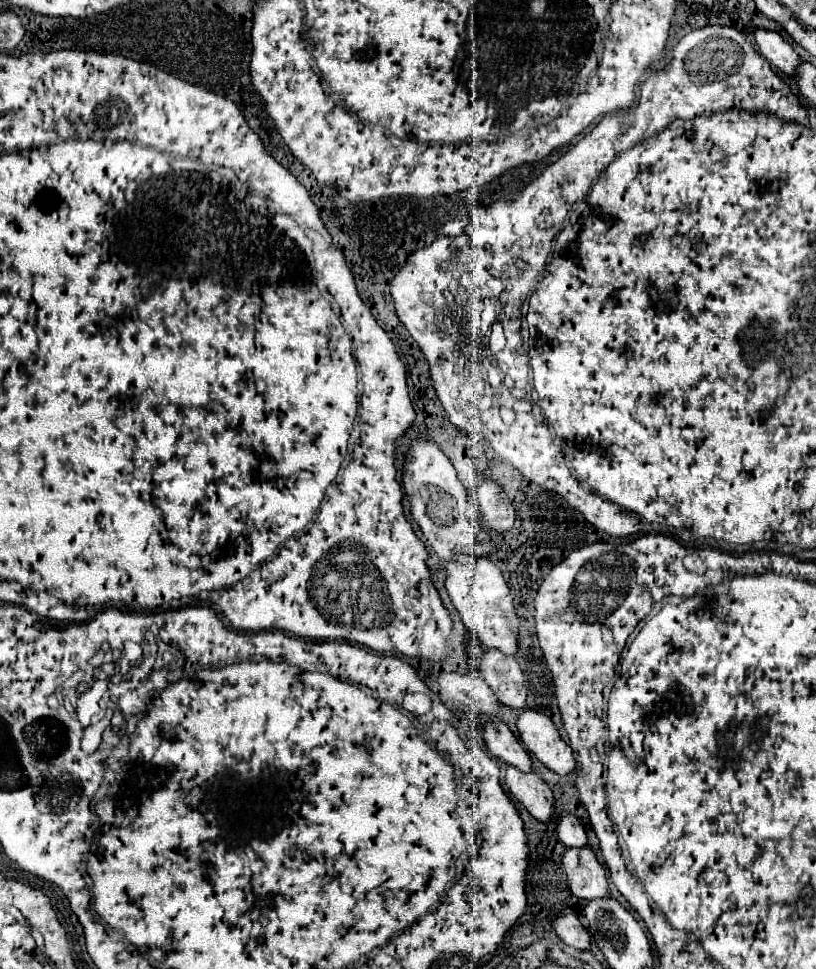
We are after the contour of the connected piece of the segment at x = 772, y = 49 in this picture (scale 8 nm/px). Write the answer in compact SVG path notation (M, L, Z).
M751 27L749 31L751 31L751 35L755 39L755 45L759 47L761 55L771 65L775 65L779 71L793 77L793 73L799 65L799 55L791 49L791 45L777 31L759 29L759 27Z

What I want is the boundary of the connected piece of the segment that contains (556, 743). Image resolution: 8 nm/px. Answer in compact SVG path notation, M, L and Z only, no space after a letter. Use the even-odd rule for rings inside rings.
M517 709L517 729L525 749L535 755L545 767L559 775L575 769L573 749L561 739L553 721L539 709Z

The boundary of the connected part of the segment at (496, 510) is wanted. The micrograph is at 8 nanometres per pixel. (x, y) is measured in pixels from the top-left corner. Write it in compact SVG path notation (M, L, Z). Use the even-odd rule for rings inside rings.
M485 481L477 489L477 501L483 525L495 533L507 533L513 529L515 511L499 485Z

